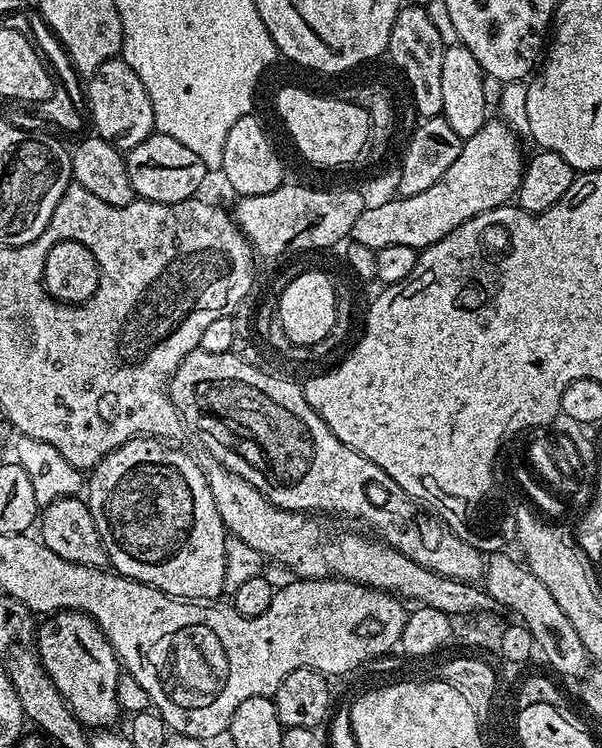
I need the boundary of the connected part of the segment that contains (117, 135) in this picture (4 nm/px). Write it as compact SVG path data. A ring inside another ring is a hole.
M122 58L107 60L94 70L92 76L87 77L88 84L88 108L92 111L92 124L95 135L102 137L106 142L110 142L115 148L127 150L138 146L138 142L145 140L152 135L156 123L154 122L154 106L150 106L150 94L146 94L146 86L142 86L142 78L130 70L130 66Z

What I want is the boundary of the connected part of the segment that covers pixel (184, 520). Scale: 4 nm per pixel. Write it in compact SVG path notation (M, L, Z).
M135 436L133 440L127 440L125 444L118 446L110 454L106 454L106 458L102 458L102 462L98 462L87 477L86 503L94 518L94 526L98 526L98 534L104 543L109 565L120 575L154 586L167 596L175 596L177 600L216 602L221 599L220 591L224 588L224 575L228 572L228 540L230 541L230 536L218 514L218 506L214 506L214 494L206 482L203 467L199 463L195 464L182 449L171 448L168 444L171 443L160 438Z

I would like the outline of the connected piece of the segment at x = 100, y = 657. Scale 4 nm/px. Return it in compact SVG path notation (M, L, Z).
M57 612L41 619L36 651L40 665L85 729L102 730L115 725L112 723L120 716L122 665L100 627L85 612Z

